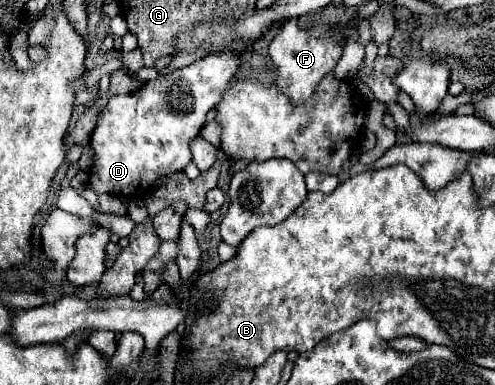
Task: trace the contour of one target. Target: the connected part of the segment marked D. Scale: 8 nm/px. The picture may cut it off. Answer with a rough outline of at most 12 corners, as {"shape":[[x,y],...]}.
{"shape":[[235,55],[111,97],[91,189],[145,197],[183,171]]}

